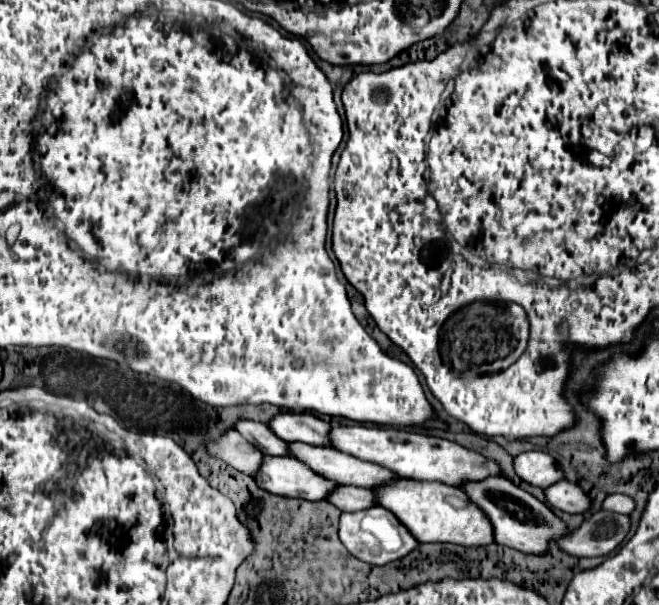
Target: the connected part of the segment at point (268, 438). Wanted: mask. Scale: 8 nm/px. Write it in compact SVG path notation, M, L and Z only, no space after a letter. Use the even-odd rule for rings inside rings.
M238 419L234 423L234 429L246 437L256 449L262 449L264 455L288 455L288 443L278 439L266 423L260 421L250 421L250 419Z

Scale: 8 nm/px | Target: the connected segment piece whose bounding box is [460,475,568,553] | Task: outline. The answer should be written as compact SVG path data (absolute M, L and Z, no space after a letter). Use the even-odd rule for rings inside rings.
M502 475L486 477L482 481L466 481L460 489L486 513L494 529L494 541L500 545L518 549L522 553L544 553L550 539L558 539L568 533L566 525L552 513L546 503L538 501Z

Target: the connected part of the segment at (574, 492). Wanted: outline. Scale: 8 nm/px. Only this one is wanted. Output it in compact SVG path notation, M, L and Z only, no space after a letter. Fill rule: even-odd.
M558 481L546 487L544 495L552 507L566 513L584 513L590 507L588 495L584 495L584 491L570 481Z

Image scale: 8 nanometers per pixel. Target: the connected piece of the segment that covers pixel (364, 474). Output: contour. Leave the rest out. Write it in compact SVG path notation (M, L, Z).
M292 443L290 457L302 461L314 473L334 481L338 485L356 485L356 487L374 487L382 481L390 481L396 475L380 465L358 461L332 447L316 447L306 443Z

